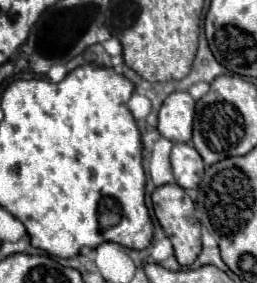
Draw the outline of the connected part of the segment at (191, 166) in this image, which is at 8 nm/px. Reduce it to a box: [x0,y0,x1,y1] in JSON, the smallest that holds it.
[170,144,204,190]

